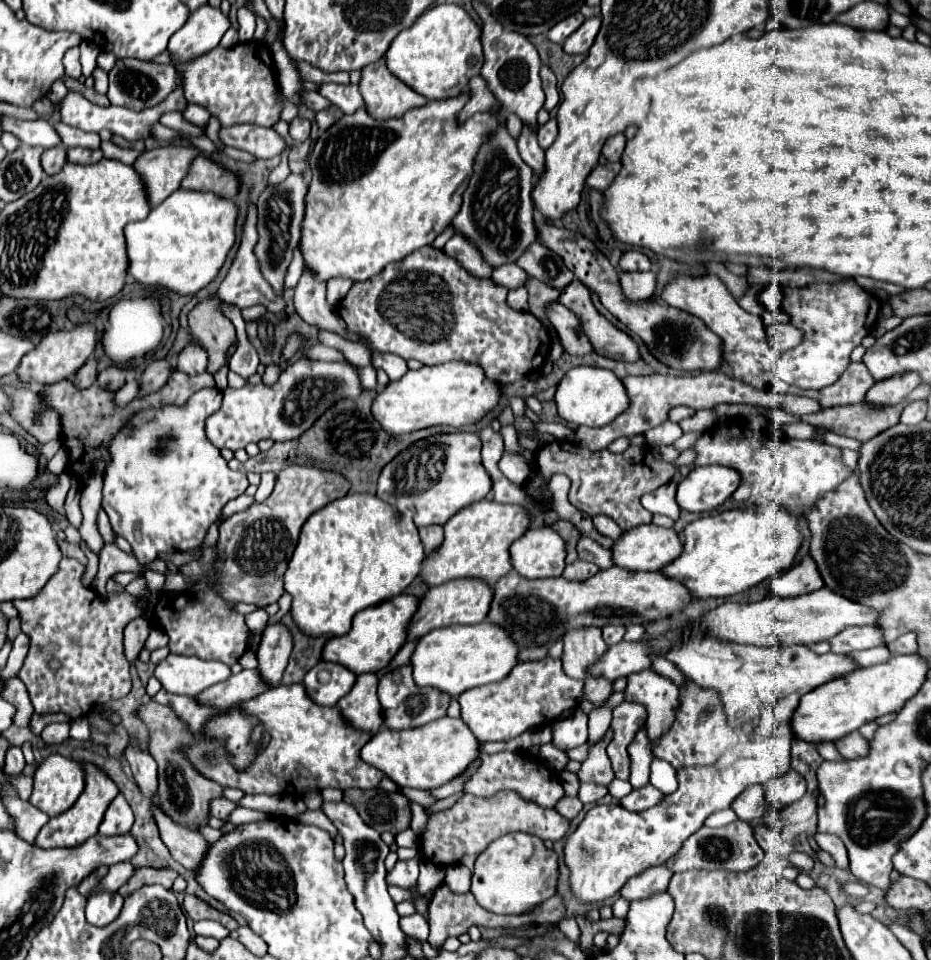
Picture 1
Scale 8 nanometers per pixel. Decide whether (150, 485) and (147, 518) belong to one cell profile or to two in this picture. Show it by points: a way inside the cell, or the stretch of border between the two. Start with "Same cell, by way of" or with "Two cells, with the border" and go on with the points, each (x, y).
Same cell, by way of (147, 502)

